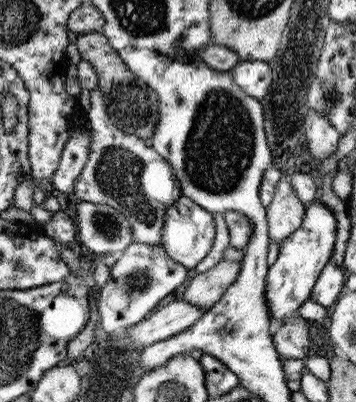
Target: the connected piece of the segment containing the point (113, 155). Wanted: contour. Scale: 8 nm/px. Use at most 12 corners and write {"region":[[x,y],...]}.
{"region":[[92,89],[91,148],[73,193],[161,246],[182,197],[155,148],[112,123]]}

